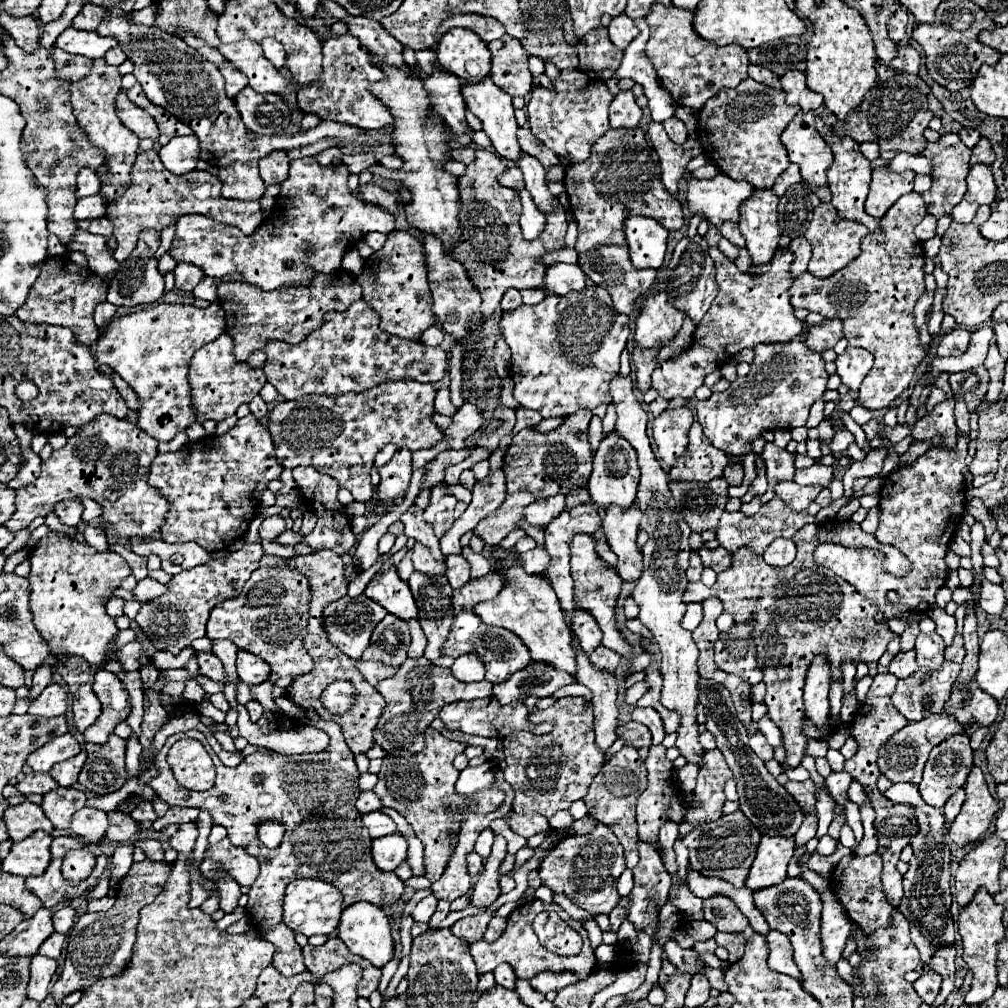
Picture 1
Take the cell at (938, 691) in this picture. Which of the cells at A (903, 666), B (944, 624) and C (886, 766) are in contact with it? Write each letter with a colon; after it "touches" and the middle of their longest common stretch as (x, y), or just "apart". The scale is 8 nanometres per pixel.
A: touches (909, 675)
B: apart
C: touches (925, 717)

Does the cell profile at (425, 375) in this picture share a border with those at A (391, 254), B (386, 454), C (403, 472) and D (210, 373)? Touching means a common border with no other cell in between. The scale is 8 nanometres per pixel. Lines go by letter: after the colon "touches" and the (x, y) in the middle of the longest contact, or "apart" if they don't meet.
A: touches (381, 328)
B: apart
C: apart
D: touches (264, 375)

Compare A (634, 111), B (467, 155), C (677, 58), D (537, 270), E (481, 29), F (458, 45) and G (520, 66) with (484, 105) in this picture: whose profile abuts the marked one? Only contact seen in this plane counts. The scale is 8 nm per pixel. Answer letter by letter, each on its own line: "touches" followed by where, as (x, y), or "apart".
A: apart
B: apart
C: apart
D: touches (499, 155)
E: apart
F: touches (476, 82)
G: touches (500, 88)

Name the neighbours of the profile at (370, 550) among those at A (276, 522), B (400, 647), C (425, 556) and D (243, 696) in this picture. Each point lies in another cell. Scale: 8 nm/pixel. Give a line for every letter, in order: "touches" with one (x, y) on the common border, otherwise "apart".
A: apart
B: apart
C: apart
D: apart

